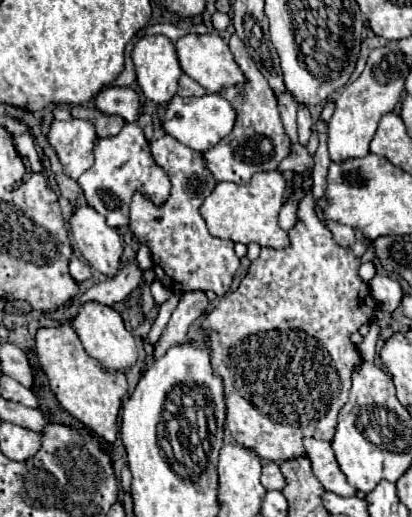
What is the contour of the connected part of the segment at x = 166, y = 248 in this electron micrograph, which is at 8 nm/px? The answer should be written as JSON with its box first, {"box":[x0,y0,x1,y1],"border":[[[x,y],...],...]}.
{"box":[131,136,239,296],"border":[[[161,136],[151,142],[151,154],[155,162],[171,178],[171,196],[157,208],[143,194],[135,194],[131,202],[131,234],[139,244],[147,246],[153,258],[153,270],[157,280],[171,292],[193,292],[193,290],[213,290],[217,296],[223,296],[233,280],[233,274],[239,268],[239,258],[233,250],[233,240],[221,240],[209,234],[205,220],[201,218],[199,206],[215,190],[217,180],[207,172],[203,164],[203,154],[179,144],[173,136]]]}

